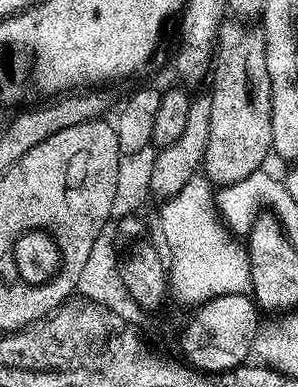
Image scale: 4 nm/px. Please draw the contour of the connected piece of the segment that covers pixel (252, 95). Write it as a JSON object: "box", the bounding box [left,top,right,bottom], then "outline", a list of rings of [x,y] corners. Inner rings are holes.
{"box":[203,21,273,185],"outline":[[[226,21],[222,23],[217,34],[215,62],[211,68],[213,91],[208,92],[211,103],[211,141],[207,141],[207,153],[203,164],[204,174],[210,184],[228,185],[251,177],[251,173],[266,166],[265,158],[273,151],[273,134],[271,123],[273,117],[273,89],[271,73],[267,71],[267,49],[265,32],[260,26],[248,27],[245,21]]]}

